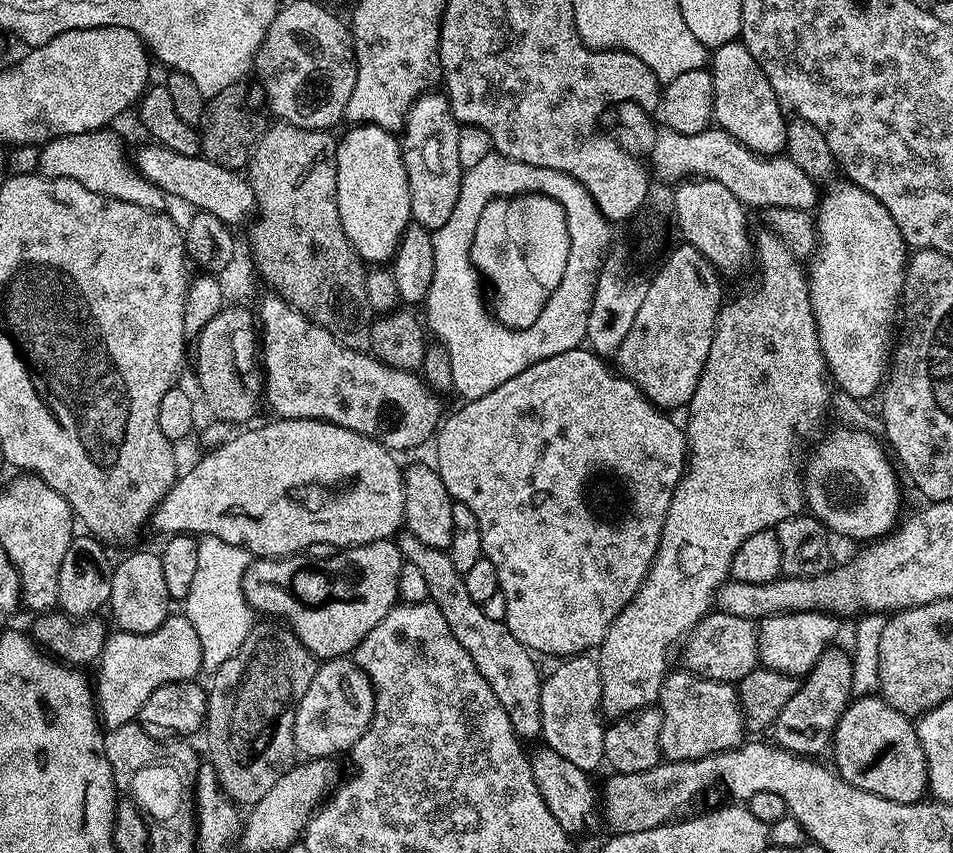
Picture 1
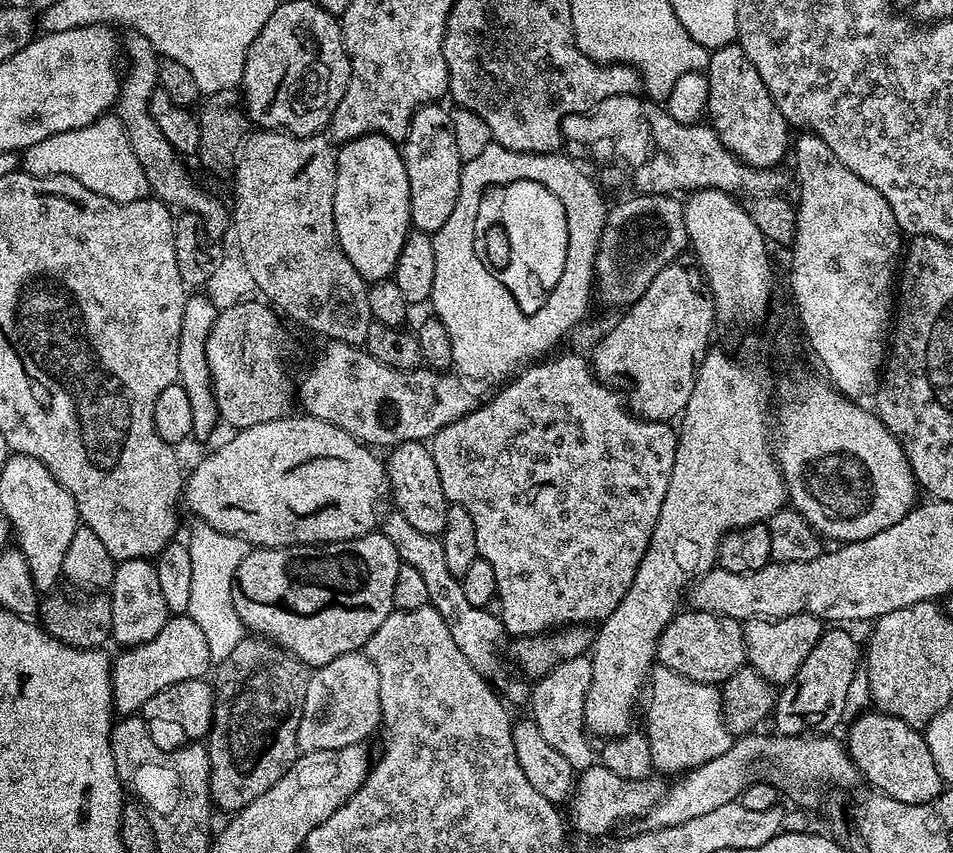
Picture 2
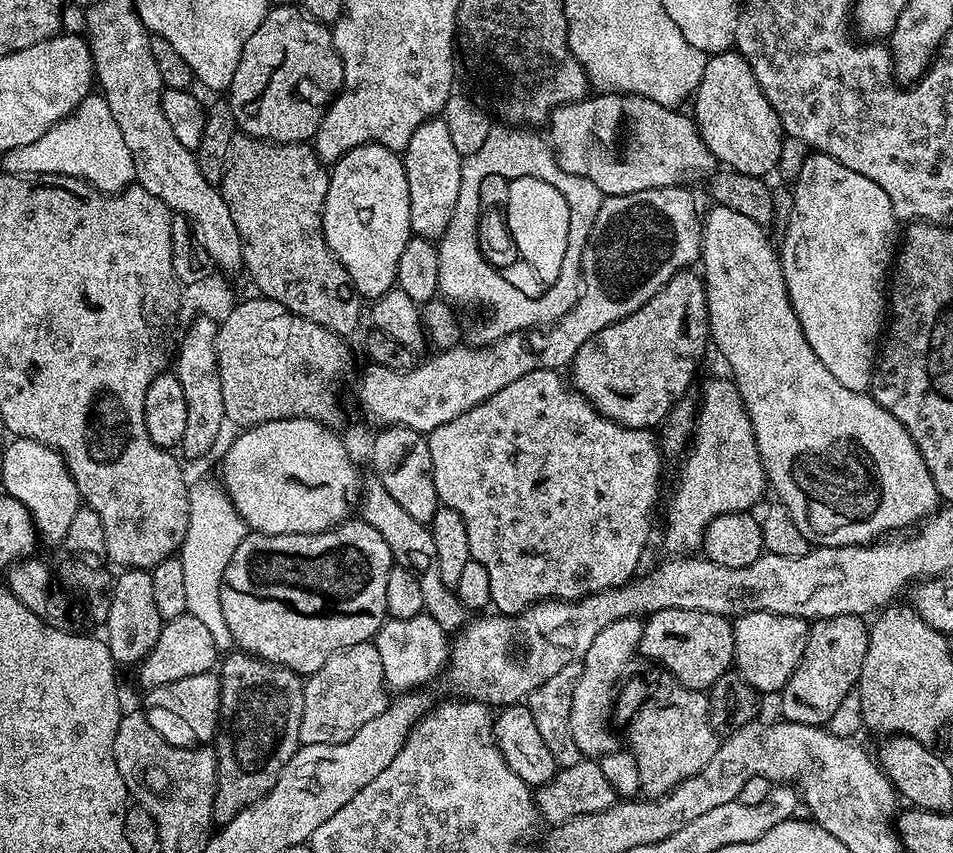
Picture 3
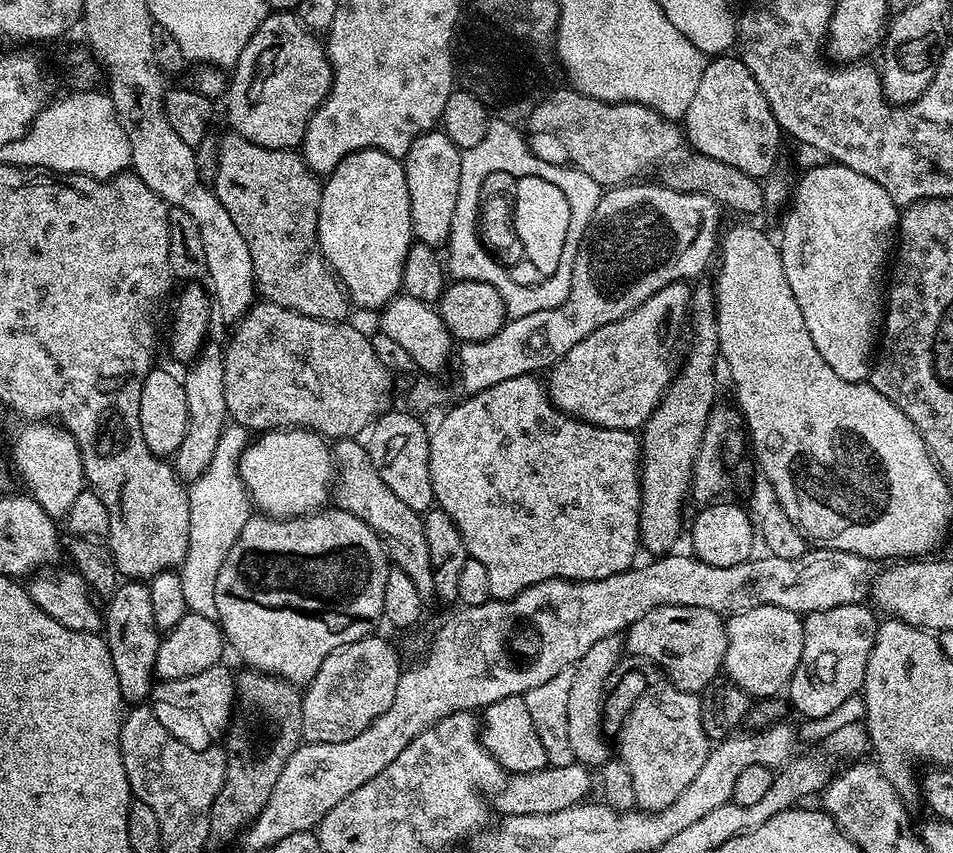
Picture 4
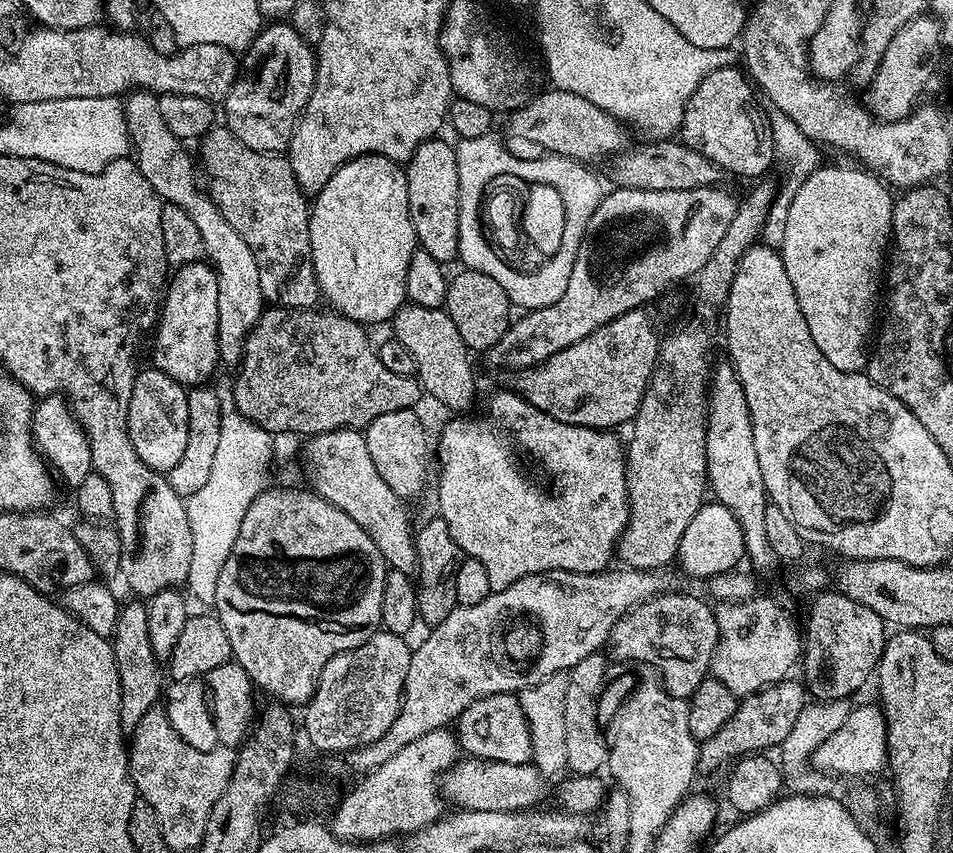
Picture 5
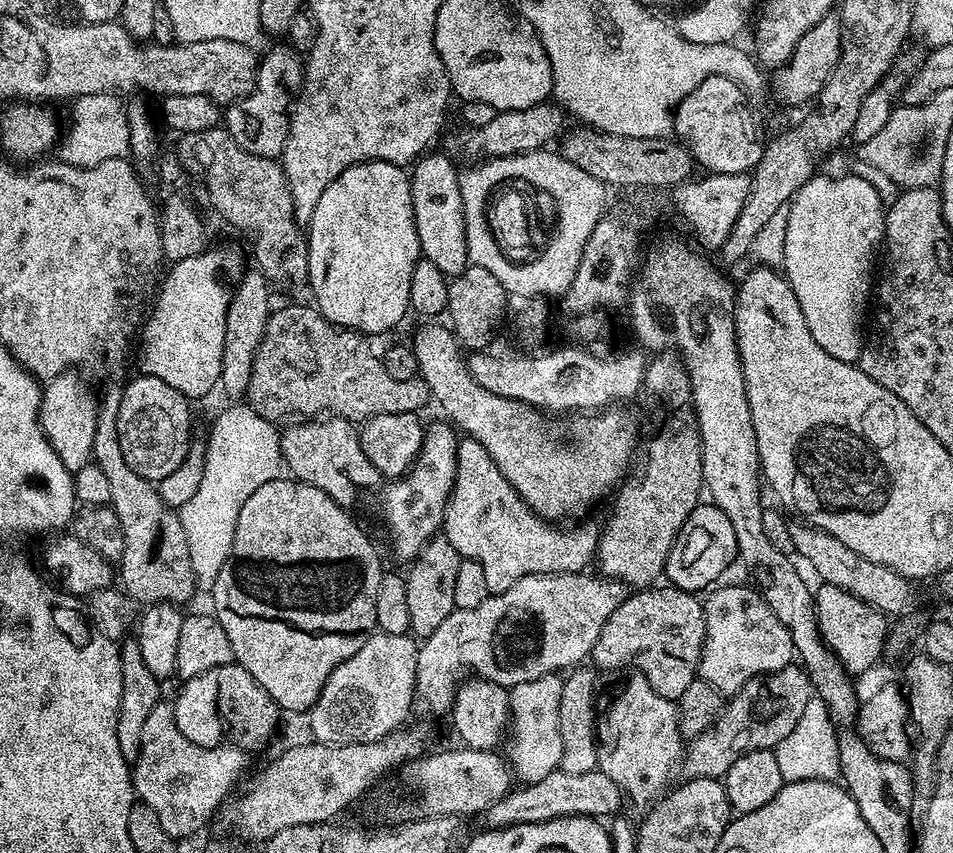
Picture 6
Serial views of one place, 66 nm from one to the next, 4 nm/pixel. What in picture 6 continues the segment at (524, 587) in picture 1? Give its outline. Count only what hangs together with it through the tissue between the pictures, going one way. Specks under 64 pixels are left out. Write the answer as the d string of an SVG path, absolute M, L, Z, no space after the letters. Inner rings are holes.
M464 438L457 443L456 446L456 477L454 478L454 486L452 493L448 499L448 505L444 511L444 522L442 525L442 535L450 542L450 546L454 546L454 550L458 550L458 554L465 560L473 560L482 565L482 570L486 577L486 586L489 593L501 592L502 590L510 590L510 586L514 586L514 582L518 582L518 578L526 578L526 574L554 574L555 572L582 572L591 565L596 558L596 547L600 541L601 525L584 524L588 522L580 522L577 528L572 528L569 532L563 532L563 527L557 526L555 523L546 521L540 516L536 516L526 506L526 502L516 493L514 486L510 486L510 482L506 482L506 478L502 478L502 474L498 470L498 466L494 466L494 462L490 458L490 454L486 454L486 450L474 439Z

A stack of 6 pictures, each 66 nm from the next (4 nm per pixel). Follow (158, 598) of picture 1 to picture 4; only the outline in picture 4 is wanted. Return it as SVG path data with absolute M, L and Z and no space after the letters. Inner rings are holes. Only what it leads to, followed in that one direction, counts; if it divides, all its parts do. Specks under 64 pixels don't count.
M121 583L116 593L107 597L103 617L102 635L108 641L110 662L114 662L114 674L118 674L120 699L128 706L143 705L152 695L158 646L162 639L162 629L154 622L154 605L150 602L147 583Z

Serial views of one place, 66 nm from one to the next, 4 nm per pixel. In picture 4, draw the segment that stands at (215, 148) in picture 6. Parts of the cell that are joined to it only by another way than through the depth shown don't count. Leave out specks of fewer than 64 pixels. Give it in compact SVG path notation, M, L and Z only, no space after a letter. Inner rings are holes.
M231 130L219 137L214 191L250 246L256 291L269 304L319 320L349 319L350 301L316 243L321 181L296 150L270 150Z

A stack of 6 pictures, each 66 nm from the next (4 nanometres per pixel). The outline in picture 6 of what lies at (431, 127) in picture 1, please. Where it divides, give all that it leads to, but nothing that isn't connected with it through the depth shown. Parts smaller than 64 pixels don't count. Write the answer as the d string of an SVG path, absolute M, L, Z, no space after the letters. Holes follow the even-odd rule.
M431 152L421 155L410 168L414 222L418 230L421 257L434 262L444 276L451 278L469 265L460 172L452 165L450 157Z

